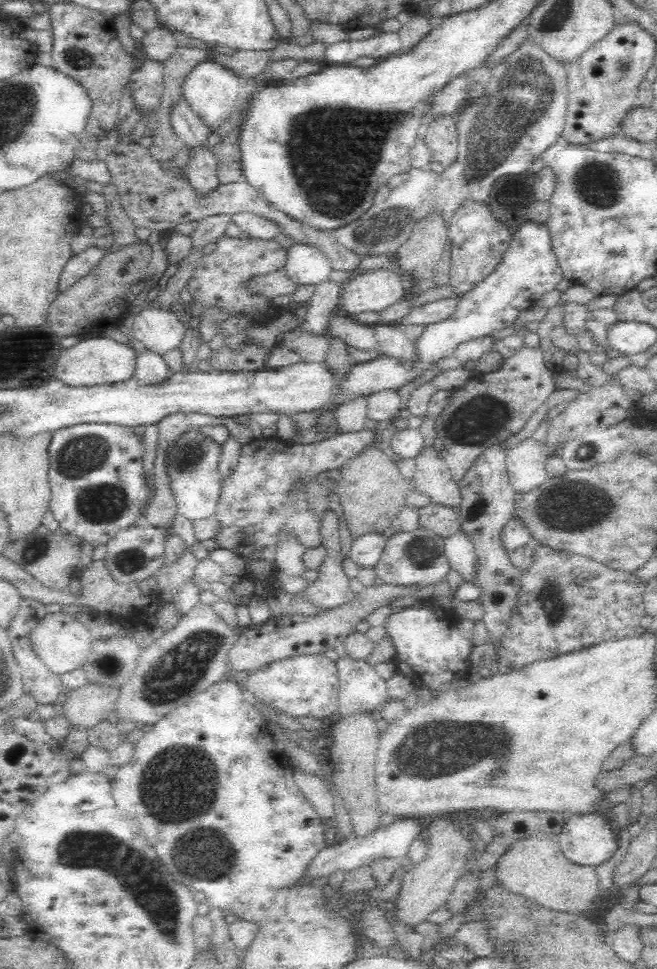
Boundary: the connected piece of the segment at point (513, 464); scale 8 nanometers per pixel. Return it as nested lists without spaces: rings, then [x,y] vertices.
[[[533,438],[518,443],[507,456],[509,484],[515,493],[533,490],[547,480],[545,460],[549,452]]]

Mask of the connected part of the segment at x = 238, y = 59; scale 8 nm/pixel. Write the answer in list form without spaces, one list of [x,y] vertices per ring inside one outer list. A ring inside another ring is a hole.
[[[237,49],[234,54],[214,54],[210,60],[224,67],[234,75],[254,77],[269,67],[268,51]]]

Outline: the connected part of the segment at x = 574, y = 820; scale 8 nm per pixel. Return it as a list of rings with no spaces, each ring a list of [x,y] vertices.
[[[598,814],[568,817],[557,837],[566,858],[582,866],[596,867],[612,858],[618,848],[612,830]]]

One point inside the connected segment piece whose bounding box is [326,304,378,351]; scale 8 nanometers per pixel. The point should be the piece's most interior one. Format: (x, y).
(360, 336)

